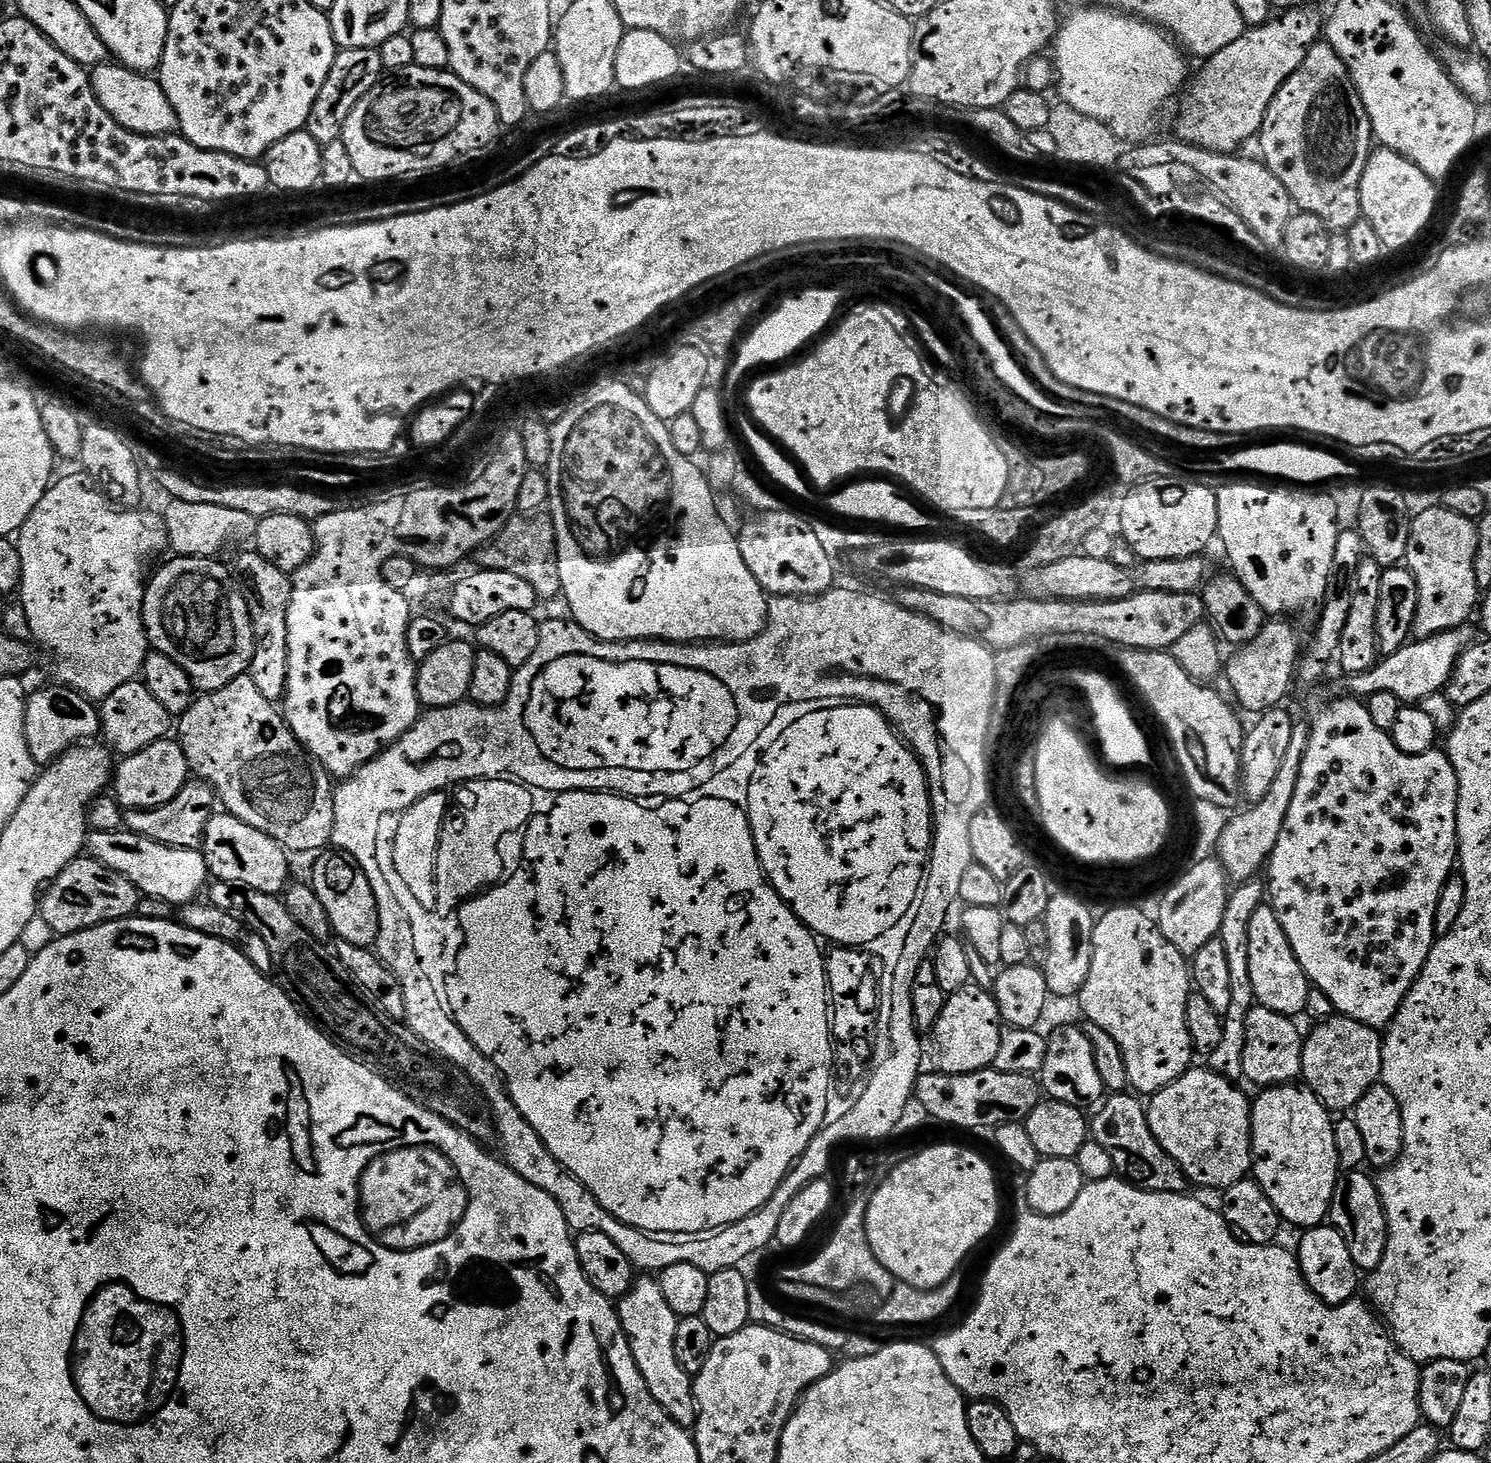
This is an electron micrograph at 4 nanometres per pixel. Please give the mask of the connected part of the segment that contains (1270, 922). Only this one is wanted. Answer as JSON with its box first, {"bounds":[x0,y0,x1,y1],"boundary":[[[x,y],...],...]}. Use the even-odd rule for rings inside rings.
{"bounds":[1248,906,1310,1018],"boundary":[[[1262,906],[1258,910],[1254,910],[1254,916],[1250,918],[1249,924],[1248,946],[1250,950],[1250,982],[1255,1003],[1259,1007],[1269,1008],[1289,1018],[1299,1017],[1306,1006],[1310,981],[1308,975],[1302,970],[1302,966],[1282,930],[1282,922],[1278,922],[1276,912],[1272,907]]]}

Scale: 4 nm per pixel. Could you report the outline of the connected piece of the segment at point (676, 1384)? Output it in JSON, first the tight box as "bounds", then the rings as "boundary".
{"bounds":[619,1279,698,1430],"boundary":[[[637,1279],[632,1289],[619,1297],[620,1325],[634,1354],[634,1362],[658,1406],[662,1406],[662,1410],[666,1410],[674,1422],[692,1430],[698,1419],[696,1396],[692,1393],[694,1380],[682,1370],[682,1366],[678,1366],[678,1358],[674,1358],[674,1330],[678,1317],[667,1305],[659,1279],[644,1279],[648,1280]]]}

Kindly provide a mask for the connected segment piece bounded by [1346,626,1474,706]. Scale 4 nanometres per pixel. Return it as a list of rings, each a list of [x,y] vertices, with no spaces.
[[[1465,626],[1434,634],[1434,638],[1413,639],[1394,654],[1377,659],[1370,670],[1347,677],[1346,683],[1352,691],[1349,693],[1356,698],[1367,698],[1379,692],[1394,694],[1394,698],[1398,698],[1404,706],[1416,706],[1428,695],[1443,693],[1458,658],[1473,643],[1474,636],[1470,629]]]

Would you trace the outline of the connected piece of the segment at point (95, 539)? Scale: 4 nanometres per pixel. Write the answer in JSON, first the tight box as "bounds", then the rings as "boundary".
{"bounds":[16,472,169,702],"boundary":[[[78,472],[78,474],[68,474],[60,479],[55,479],[38,506],[31,511],[30,517],[20,528],[16,535],[16,541],[19,546],[19,554],[22,557],[22,578],[18,589],[18,601],[25,607],[26,618],[29,619],[30,630],[32,631],[32,640],[37,645],[41,644],[44,648],[56,652],[60,659],[59,679],[68,687],[87,696],[93,702],[102,702],[118,686],[129,684],[132,680],[141,675],[144,660],[148,657],[150,645],[148,645],[148,636],[144,633],[144,600],[146,601],[146,573],[149,571],[148,559],[156,556],[160,551],[169,547],[167,526],[163,515],[157,512],[144,512],[143,509],[118,509],[112,505],[108,498],[96,487],[93,480],[87,473]]]}

